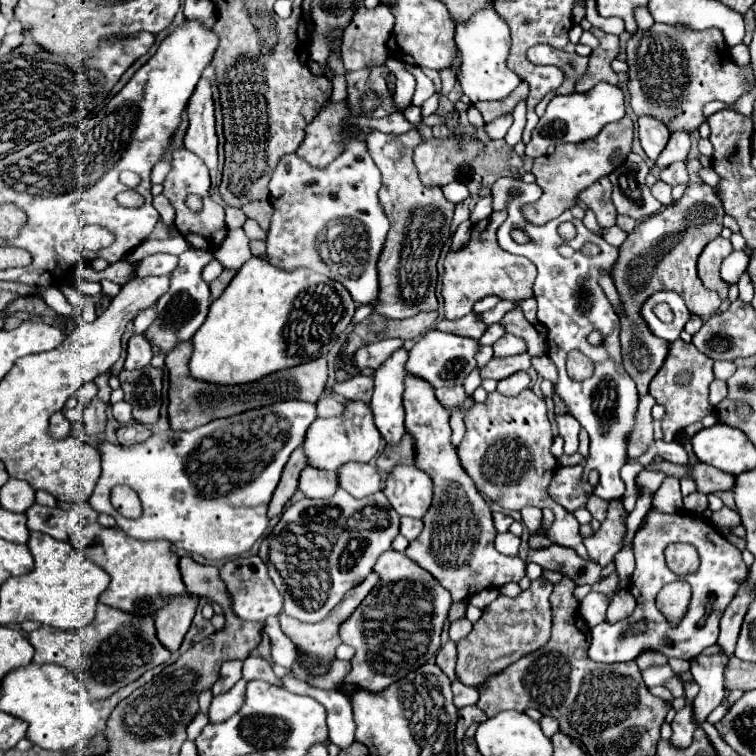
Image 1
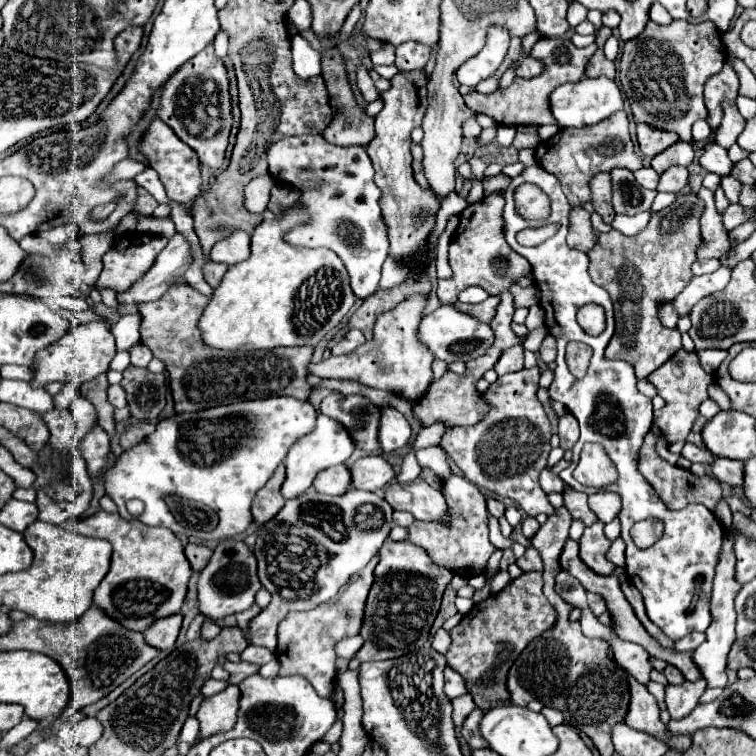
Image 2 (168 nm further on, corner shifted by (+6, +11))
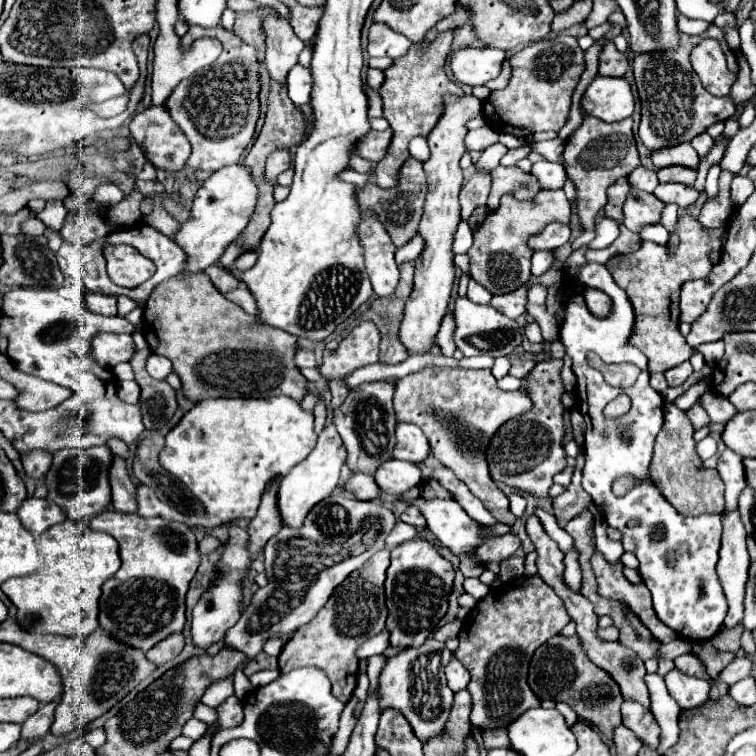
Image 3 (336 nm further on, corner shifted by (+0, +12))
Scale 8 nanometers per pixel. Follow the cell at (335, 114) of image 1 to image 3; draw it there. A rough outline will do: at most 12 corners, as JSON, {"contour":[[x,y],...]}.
{"contour":[[391,128],[369,132],[357,146],[361,158],[379,164],[391,144]]}

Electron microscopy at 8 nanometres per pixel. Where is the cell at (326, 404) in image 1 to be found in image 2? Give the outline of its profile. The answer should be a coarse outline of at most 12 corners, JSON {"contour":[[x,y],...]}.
{"contour":[[329,393],[319,411],[375,451],[379,407],[361,395]]}

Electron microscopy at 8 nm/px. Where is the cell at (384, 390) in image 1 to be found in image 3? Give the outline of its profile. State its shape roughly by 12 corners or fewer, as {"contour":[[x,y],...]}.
{"contour":[[397,424],[393,456],[421,464],[431,454],[425,434]]}

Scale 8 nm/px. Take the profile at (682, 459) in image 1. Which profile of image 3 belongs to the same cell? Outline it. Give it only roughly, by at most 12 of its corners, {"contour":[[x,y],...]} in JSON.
{"contour":[[725,450],[717,470],[725,482],[725,510],[747,486],[743,458]]}

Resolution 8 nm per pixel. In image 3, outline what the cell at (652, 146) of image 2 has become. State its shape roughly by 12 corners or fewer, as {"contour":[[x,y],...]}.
{"contour":[[691,144],[651,154],[655,168],[685,166],[697,170],[699,156]]}

